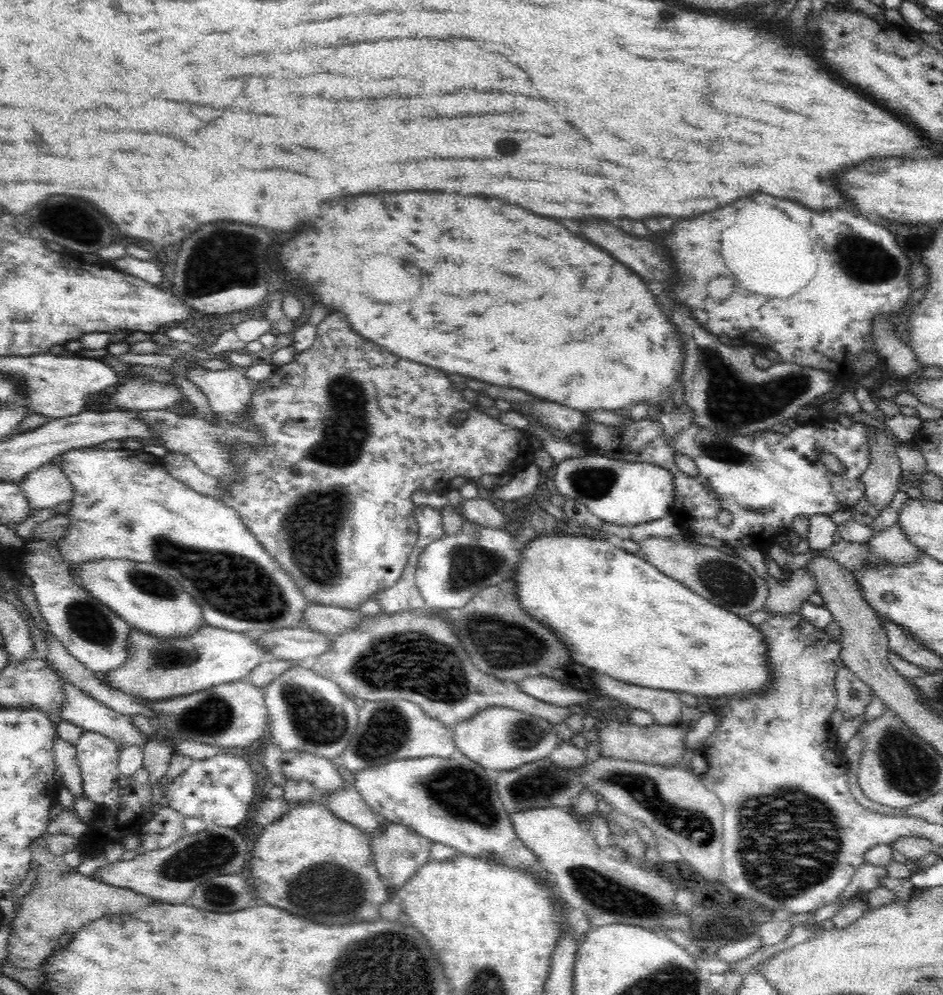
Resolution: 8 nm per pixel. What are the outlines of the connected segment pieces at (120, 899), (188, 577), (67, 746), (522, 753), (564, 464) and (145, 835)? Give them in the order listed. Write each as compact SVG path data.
M38 837L30 844L32 858L38 867L34 869L35 885L21 899L12 920L12 932L8 938L8 961L12 966L26 970L40 970L44 960L52 956L59 948L60 938L64 934L74 937L88 922L94 922L102 916L132 914L140 908L152 906L142 893L130 888L106 884L98 879L78 873L74 867L64 862L63 856L55 855L48 849L48 839Z
M82 447L81 449L72 449L63 452L57 459L57 463L62 467L67 478L74 486L74 497L72 498L72 506L67 514L69 517L69 527L67 536L59 542L59 552L69 564L78 564L82 560L134 560L138 562L150 562L166 571L168 575L174 577L186 592L190 593L196 603L202 608L203 621L205 624L214 628L229 630L232 632L245 632L252 636L257 636L262 632L270 632L270 630L282 630L282 628L302 628L305 622L305 611L309 608L310 602L300 590L300 587L294 583L294 579L290 574L286 573L286 569L278 562L274 562L274 558L259 545L259 541L255 538L255 534L250 531L244 521L240 519L239 513L229 508L221 500L214 499L204 494L196 493L190 486L173 478L168 470L160 463L160 458L148 454L148 452L138 450L130 450L122 447L121 449L104 449L99 447Z
M56 734L54 739L56 770L61 772L62 784L64 784L72 796L75 798L84 798L86 793L82 789L82 775L77 758L75 757L76 748L70 743L58 738Z
M504 706L485 708L454 726L458 754L495 772L514 770L523 764L548 758L561 743L550 721Z
M585 452L580 457L560 460L553 469L555 485L558 494L562 497L584 505L592 514L598 516L603 522L616 525L635 526L659 520L661 517L673 514L674 502L676 502L676 487L674 487L674 475L669 470L650 462L628 462L616 460L609 456L600 456Z
M171 806L161 807L137 832L145 852L168 848L182 836L188 835L183 820L184 815L178 814Z

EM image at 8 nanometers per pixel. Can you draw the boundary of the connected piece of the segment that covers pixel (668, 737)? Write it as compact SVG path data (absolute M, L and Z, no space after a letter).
M602 718L597 721L599 727L599 738L601 743L596 746L600 750L602 758L618 758L629 762L638 762L648 765L674 766L683 765L683 756L686 754L687 744L685 743L689 725L678 723L672 725L651 724L647 727L637 724L620 724L614 718Z

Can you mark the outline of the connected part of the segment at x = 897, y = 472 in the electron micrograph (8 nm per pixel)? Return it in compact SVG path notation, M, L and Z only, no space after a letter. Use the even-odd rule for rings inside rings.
M874 426L870 427L870 464L861 477L865 485L865 496L868 503L883 512L903 489L901 482L901 462L895 445L890 437Z

